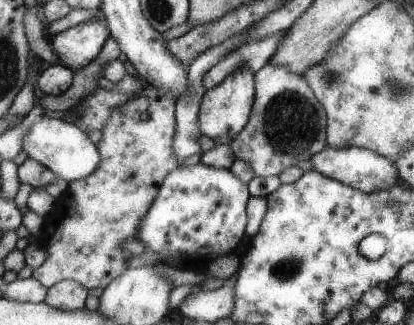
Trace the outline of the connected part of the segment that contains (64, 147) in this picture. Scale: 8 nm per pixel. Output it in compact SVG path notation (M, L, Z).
M40 113L40 118L31 126L23 138L23 152L51 168L60 178L74 182L90 176L101 163L97 144L80 127L74 126L58 116Z

